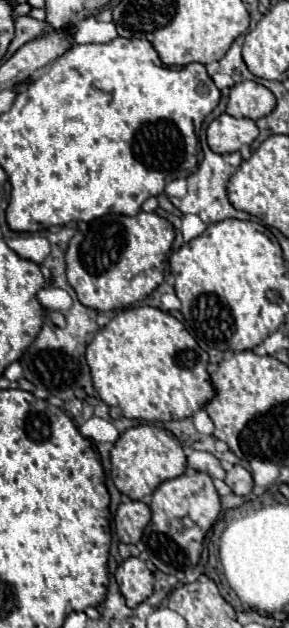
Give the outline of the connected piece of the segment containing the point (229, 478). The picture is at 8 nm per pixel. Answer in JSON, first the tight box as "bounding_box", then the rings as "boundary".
{"bounding_box":[226,465,254,495],"boundary":[[[234,465],[228,473],[226,473],[226,485],[236,493],[236,495],[248,495],[254,487],[252,475],[242,467],[242,465]]]}

